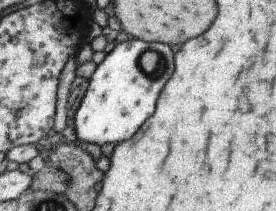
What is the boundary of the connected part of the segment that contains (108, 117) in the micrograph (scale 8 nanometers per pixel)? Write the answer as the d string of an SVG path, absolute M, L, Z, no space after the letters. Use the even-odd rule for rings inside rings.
M139 39L119 43L97 65L95 73L89 80L87 93L75 113L74 129L77 140L102 147L107 143L117 145L133 137L133 133L153 115L155 97L159 97L161 89L165 87L171 75L173 75L173 51L169 45L145 43ZM159 55L163 63L156 69Z

